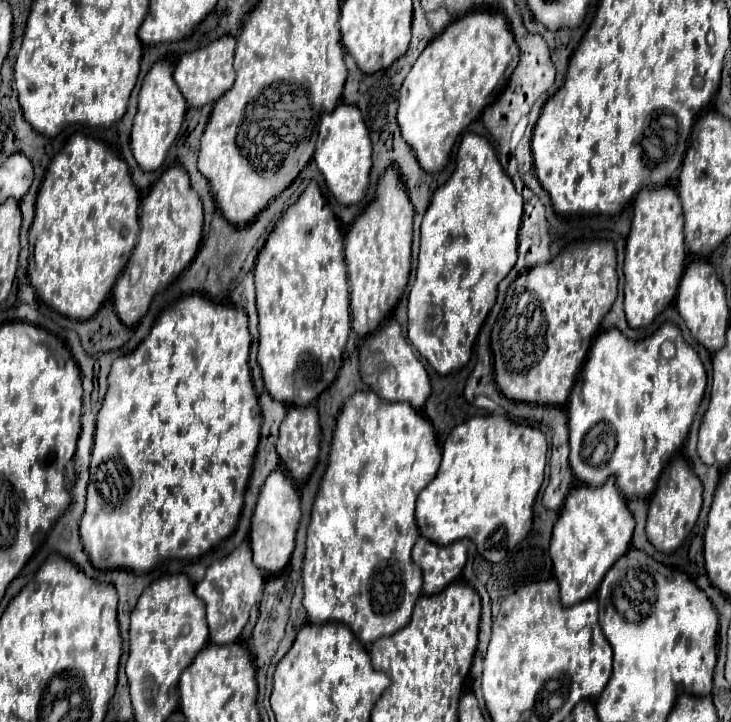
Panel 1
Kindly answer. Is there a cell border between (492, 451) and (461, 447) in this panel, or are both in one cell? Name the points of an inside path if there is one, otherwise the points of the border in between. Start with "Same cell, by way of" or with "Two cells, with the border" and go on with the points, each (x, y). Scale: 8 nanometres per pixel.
Same cell, by way of (477, 449)

